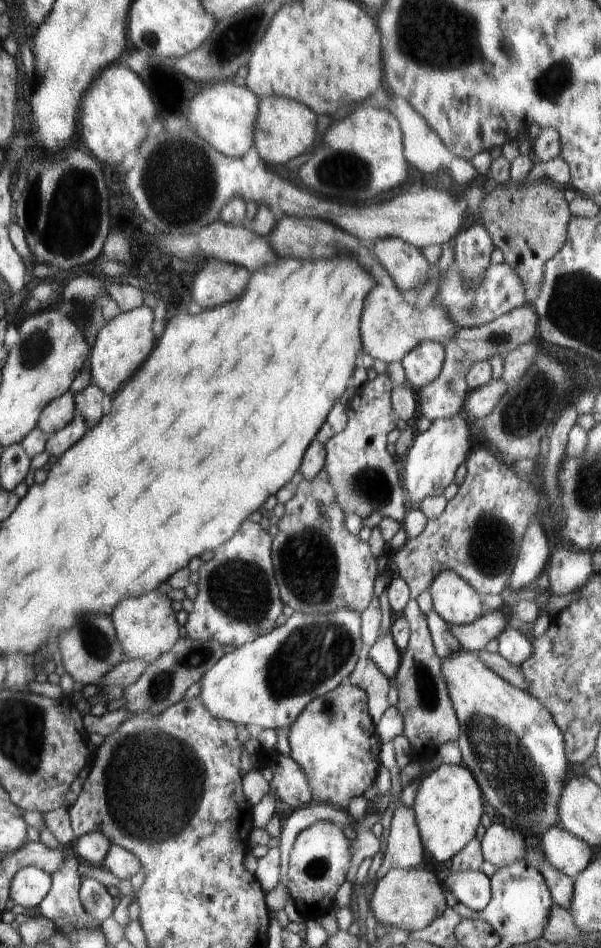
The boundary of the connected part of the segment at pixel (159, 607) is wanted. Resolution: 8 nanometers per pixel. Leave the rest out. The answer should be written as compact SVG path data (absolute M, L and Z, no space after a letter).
M148 592L147 595L126 598L116 612L112 612L111 620L116 632L116 640L128 654L130 660L154 662L159 656L168 652L178 642L180 626L176 620L178 610L172 610L170 600L160 592Z

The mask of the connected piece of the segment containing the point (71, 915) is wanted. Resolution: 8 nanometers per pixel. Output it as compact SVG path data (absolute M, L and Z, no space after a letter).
M64 848L64 864L60 864L58 872L51 874L51 890L39 904L40 914L51 920L62 932L72 928L84 930L101 927L100 923L87 914L79 899L82 879L82 876L78 876L80 862L72 850Z

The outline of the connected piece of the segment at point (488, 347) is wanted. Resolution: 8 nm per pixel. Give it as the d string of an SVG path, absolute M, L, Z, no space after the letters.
M525 304L483 326L457 329L455 336L444 346L445 359L438 378L434 378L432 382L416 392L420 404L418 413L430 420L454 418L456 414L464 414L464 400L470 391L466 384L466 374L473 361L489 361L496 355L504 359L518 346L536 341L538 327L539 317L536 316L531 305Z

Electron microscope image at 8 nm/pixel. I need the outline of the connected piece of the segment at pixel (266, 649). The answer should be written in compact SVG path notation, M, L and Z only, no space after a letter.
M340 608L330 614L304 614L294 612L282 626L259 636L252 642L236 647L236 650L212 665L200 680L200 700L212 716L234 724L255 725L265 729L290 728L300 712L319 696L334 690L348 680L358 662L362 648L361 615L352 608Z

